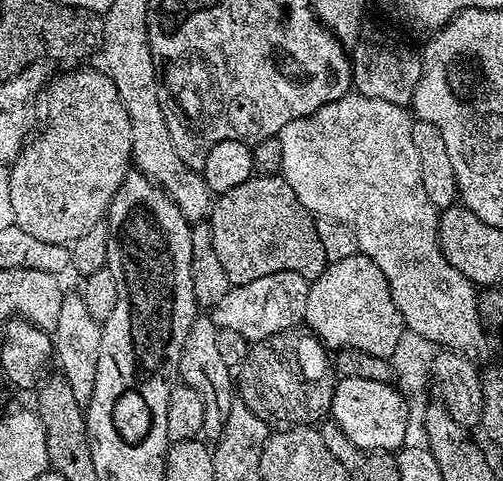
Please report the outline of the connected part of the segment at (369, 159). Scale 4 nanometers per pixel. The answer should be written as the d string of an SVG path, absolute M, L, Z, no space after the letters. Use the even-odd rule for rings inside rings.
M348 93L333 100L332 103L326 103L321 109L308 113L305 117L289 121L289 125L279 130L277 138L281 141L281 161L283 162L281 174L283 180L293 189L293 193L297 193L297 201L301 201L303 208L310 211L312 216L333 217L345 225L354 227L360 252L368 255L373 265L377 265L377 269L385 273L385 281L391 287L393 301L399 312L403 314L404 328L420 334L421 337L427 338L429 342L440 348L441 346L448 347L449 350L460 351L463 355L475 355L478 351L485 350L487 335L483 332L483 319L479 316L479 299L475 296L476 284L470 283L452 263L445 261L443 251L439 247L440 212L433 205L433 201L429 201L429 196L425 193L425 185L421 185L421 161L417 157L417 145L413 145L412 112L407 107L398 107L389 101L381 101L377 97Z

